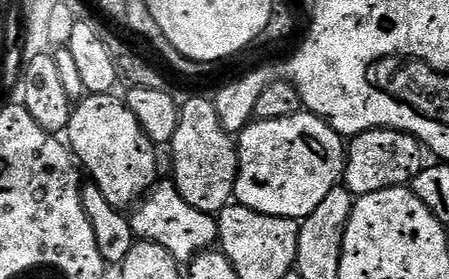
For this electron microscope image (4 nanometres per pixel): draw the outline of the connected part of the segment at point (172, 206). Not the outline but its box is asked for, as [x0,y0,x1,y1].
[131,182,218,262]

